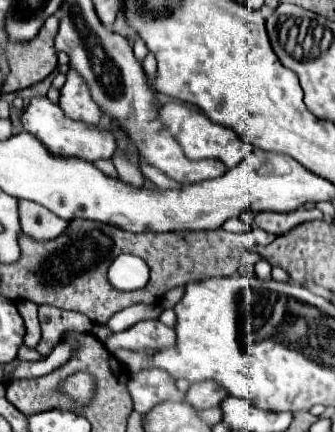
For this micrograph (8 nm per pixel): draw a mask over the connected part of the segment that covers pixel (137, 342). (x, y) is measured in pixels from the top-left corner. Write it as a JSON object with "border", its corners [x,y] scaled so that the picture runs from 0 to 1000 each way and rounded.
{"border":[[[424,741],[382,764],[328,773],[310,796],[322,810],[406,810],[424,819],[460,819],[484,806],[507,806],[525,792],[519,759],[501,759],[478,741]]]}

